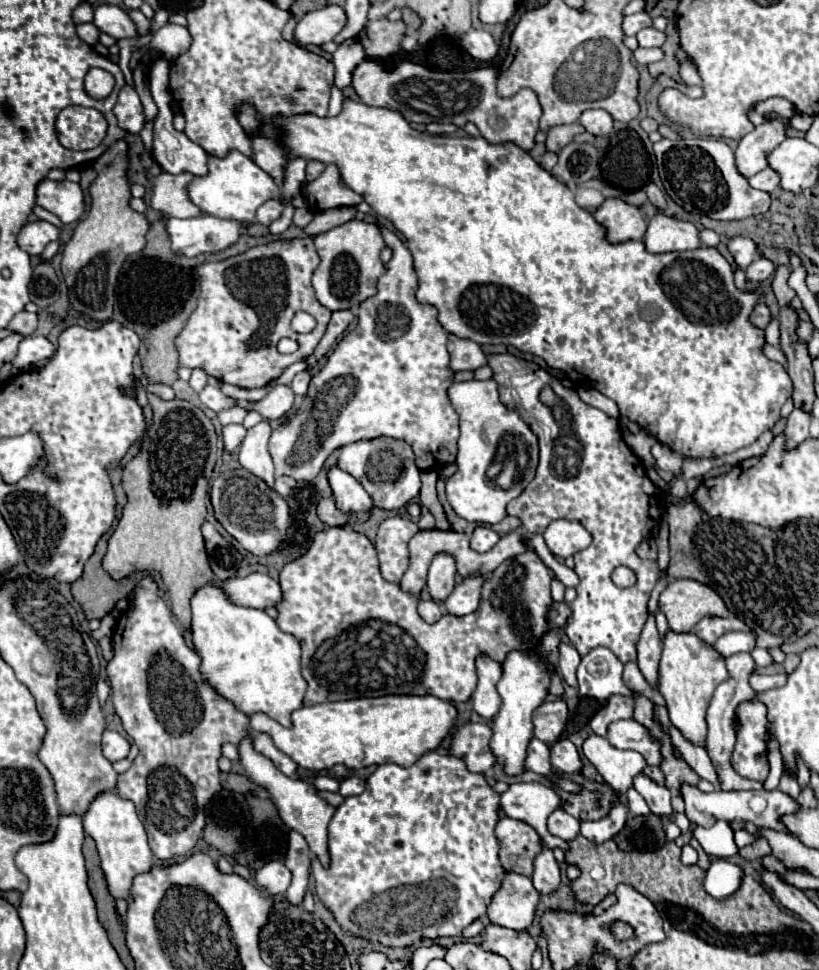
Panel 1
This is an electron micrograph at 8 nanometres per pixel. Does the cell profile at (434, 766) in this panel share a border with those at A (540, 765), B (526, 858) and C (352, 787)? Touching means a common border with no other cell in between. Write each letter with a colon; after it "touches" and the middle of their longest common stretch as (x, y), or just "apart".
A: apart
B: touches (499, 847)
C: touches (358, 793)

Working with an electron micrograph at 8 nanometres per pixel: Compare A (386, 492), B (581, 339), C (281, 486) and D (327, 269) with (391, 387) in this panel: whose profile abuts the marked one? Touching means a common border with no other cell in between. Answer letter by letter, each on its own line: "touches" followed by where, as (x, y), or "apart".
A: touches (389, 437)
B: touches (415, 290)
C: touches (289, 477)
D: touches (376, 288)

